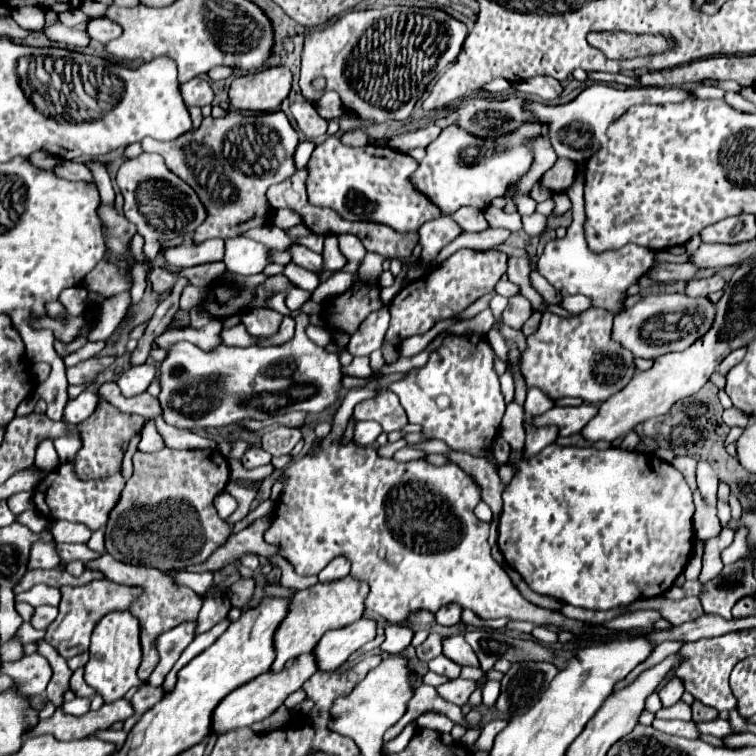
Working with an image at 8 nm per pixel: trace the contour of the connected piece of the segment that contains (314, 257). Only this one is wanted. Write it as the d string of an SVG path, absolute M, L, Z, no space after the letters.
M290 245L288 247L288 253L292 255L292 261L308 271L320 271L322 269L322 255L320 253L314 253L312 249L304 247L304 245Z

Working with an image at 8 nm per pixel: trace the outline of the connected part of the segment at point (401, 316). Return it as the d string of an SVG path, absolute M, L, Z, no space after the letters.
M458 249L446 261L442 261L432 273L410 281L388 305L392 315L390 329L386 333L386 341L398 347L404 339L412 335L428 333L440 319L460 315L468 305L472 305L482 295L490 293L500 277L506 273L506 253L488 249L488 251L474 251L474 249Z

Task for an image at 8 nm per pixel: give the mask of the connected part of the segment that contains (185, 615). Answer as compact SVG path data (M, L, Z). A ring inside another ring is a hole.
M108 553L98 557L98 559L92 559L86 563L88 569L96 569L100 571L106 579L114 581L114 583L122 583L122 585L138 585L138 587L144 587L144 595L138 597L138 601L130 607L130 613L140 621L140 641L142 641L142 651L144 651L144 657L142 657L142 663L140 663L140 669L138 669L138 677L140 681L148 681L150 673L154 671L154 667L158 665L158 651L154 649L154 639L180 625L182 621L190 621L190 619L196 619L198 617L198 611L202 607L202 597L196 595L192 589L188 587L180 587L176 583L172 583L172 579L168 579L162 571L156 571L156 569L150 569L150 567L138 567L138 565L126 565L126 563L120 563L120 561L114 561L114 557L110 557Z

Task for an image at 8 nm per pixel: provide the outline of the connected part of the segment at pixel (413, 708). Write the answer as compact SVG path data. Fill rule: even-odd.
M420 685L414 695L416 695L416 697L410 699L410 705L408 705L406 715L404 715L396 725L392 725L392 727L384 733L384 741L394 739L408 723L416 721L416 719L420 717L420 713L428 713L428 711L438 711L438 713L450 717L454 723L464 725L464 721L462 721L462 711L460 711L456 705L450 705L448 701L442 701L434 687Z

